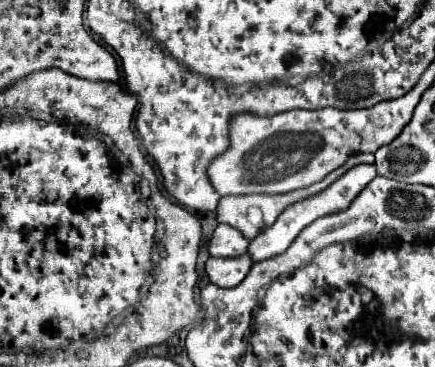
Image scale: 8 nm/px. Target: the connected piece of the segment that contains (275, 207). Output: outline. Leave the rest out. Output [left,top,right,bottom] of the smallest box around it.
[217,154,375,240]

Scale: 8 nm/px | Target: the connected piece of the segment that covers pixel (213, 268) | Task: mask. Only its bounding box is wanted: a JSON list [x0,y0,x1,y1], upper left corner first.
[205,254,253,288]

